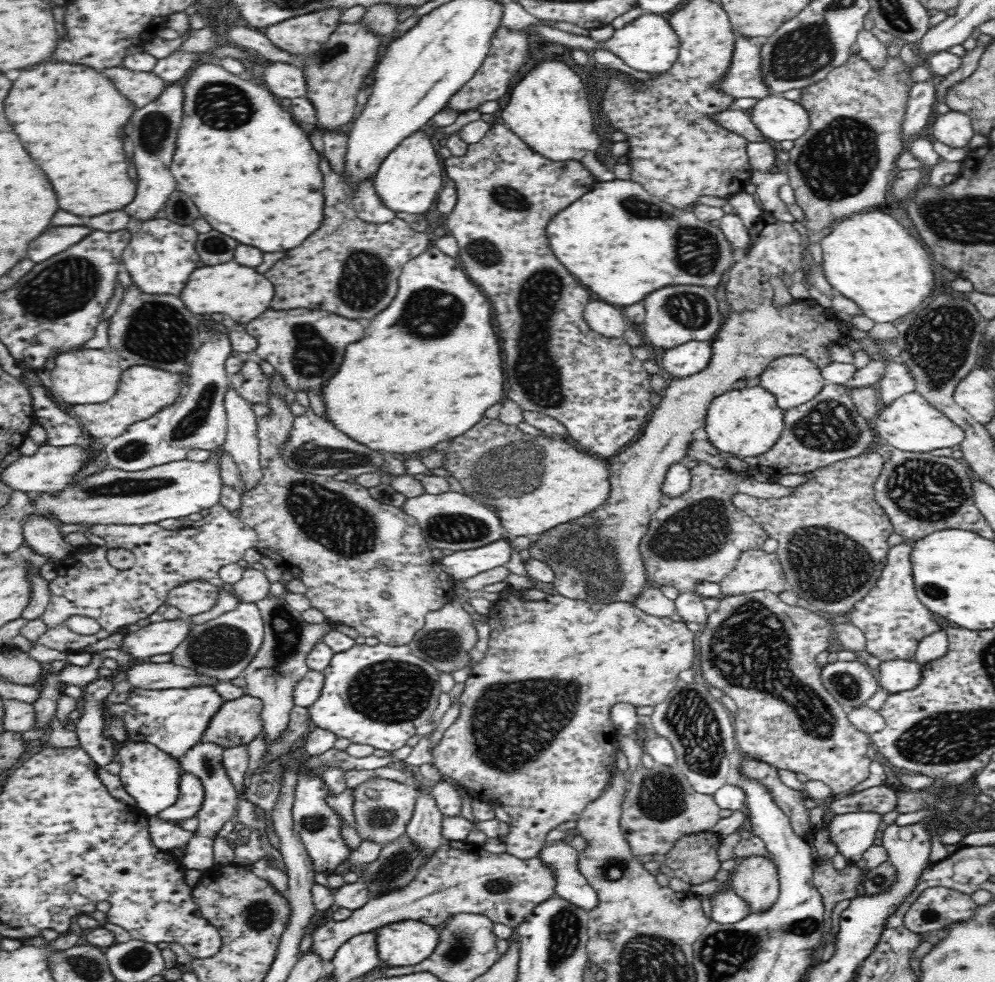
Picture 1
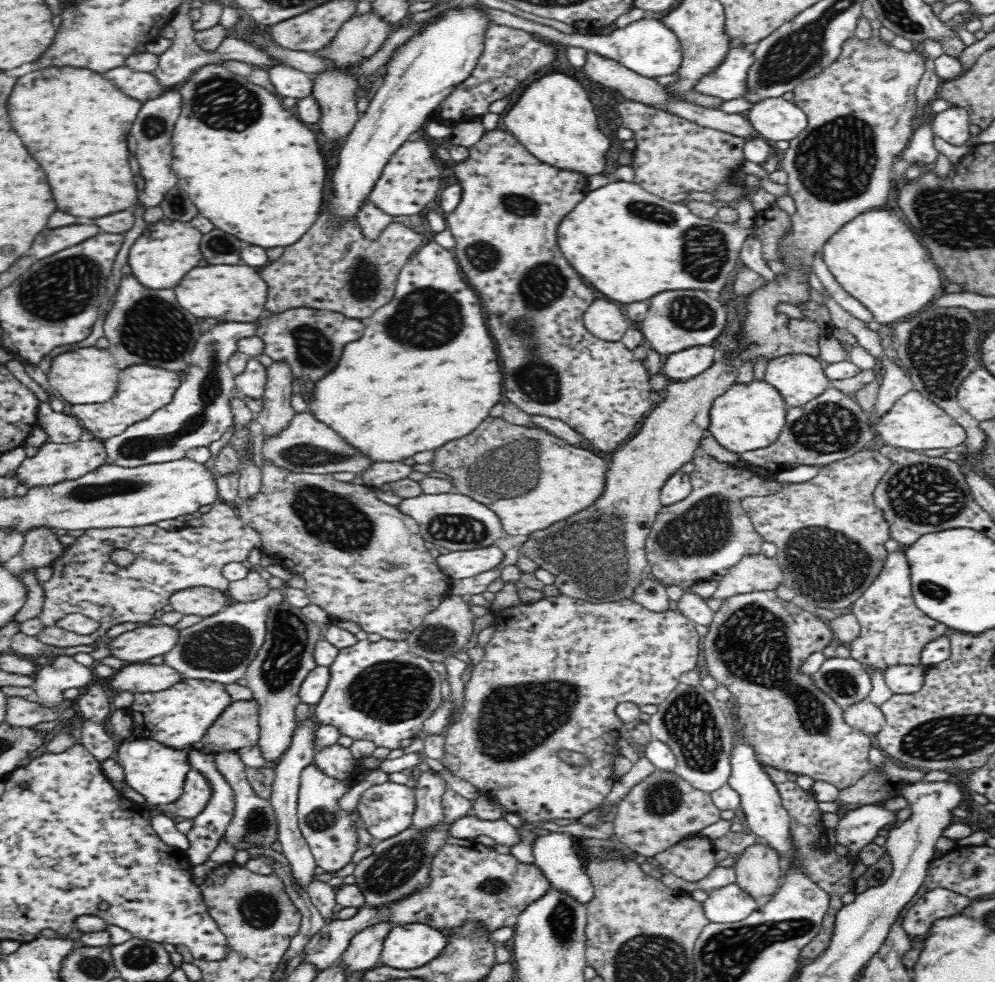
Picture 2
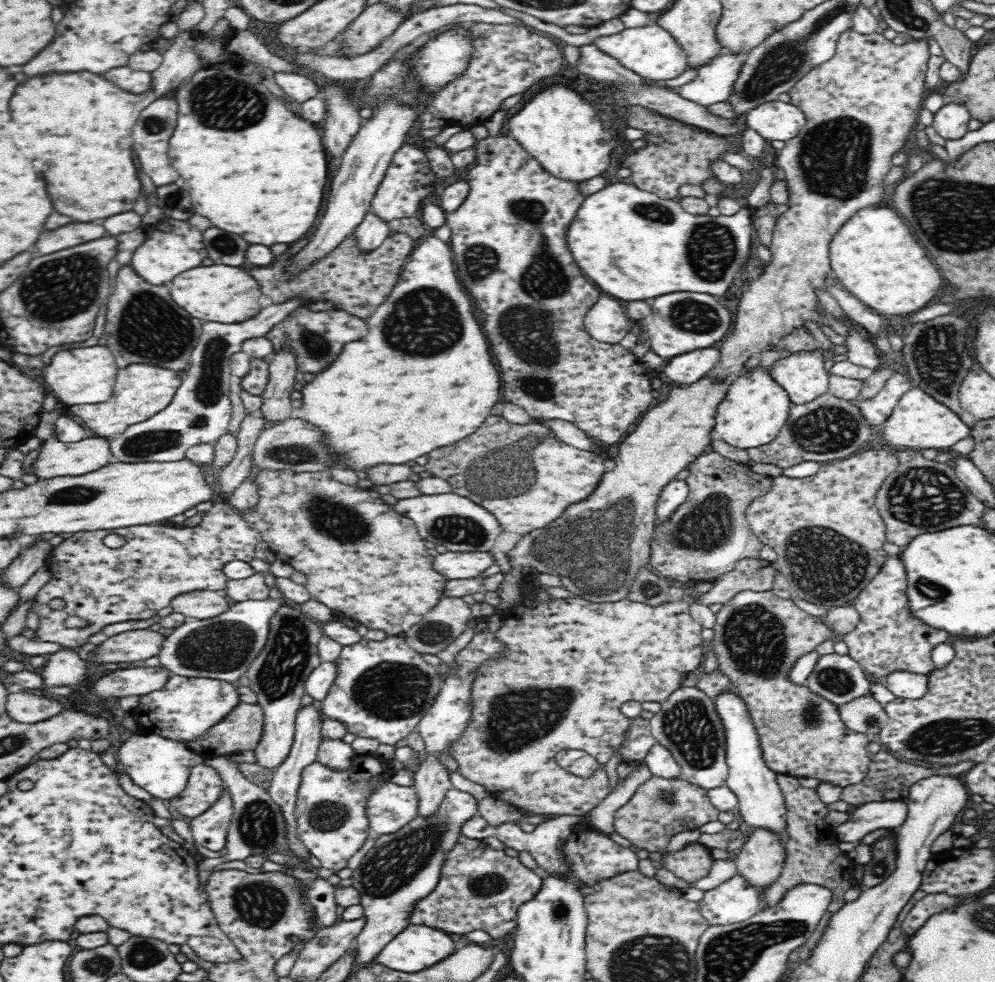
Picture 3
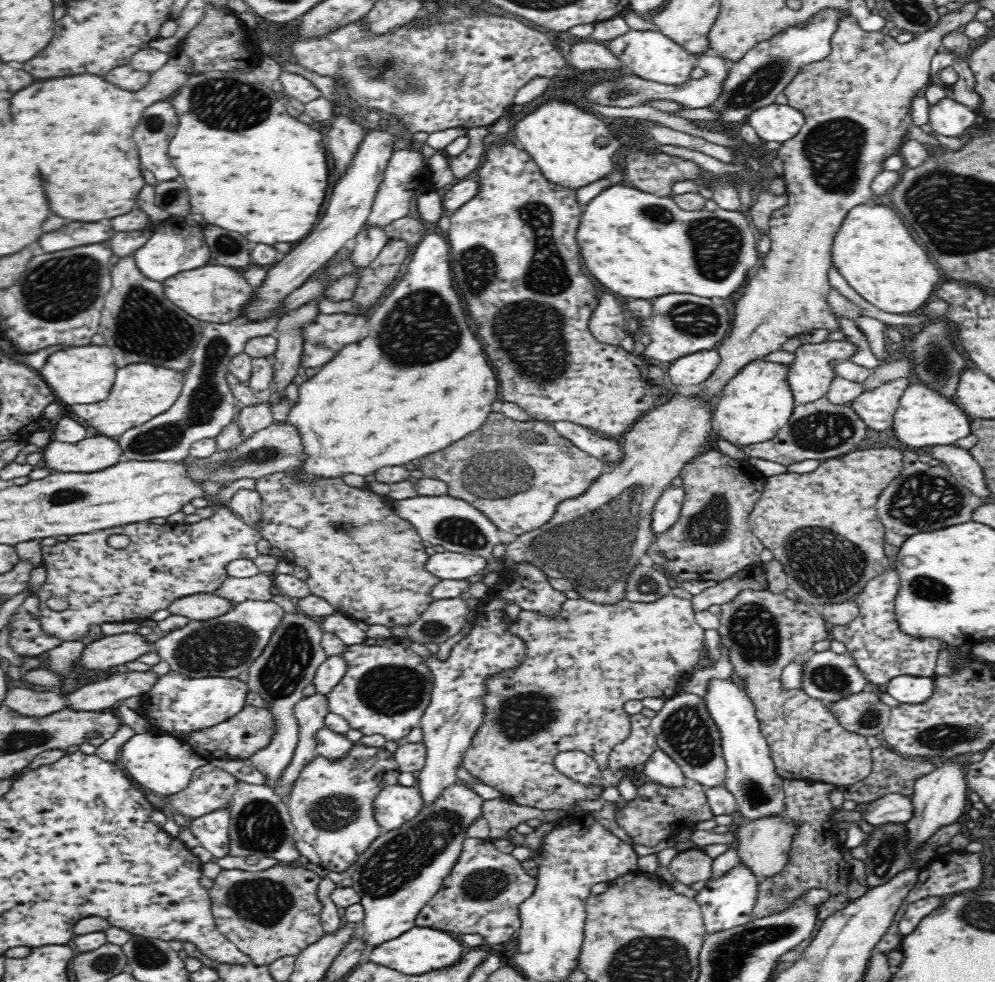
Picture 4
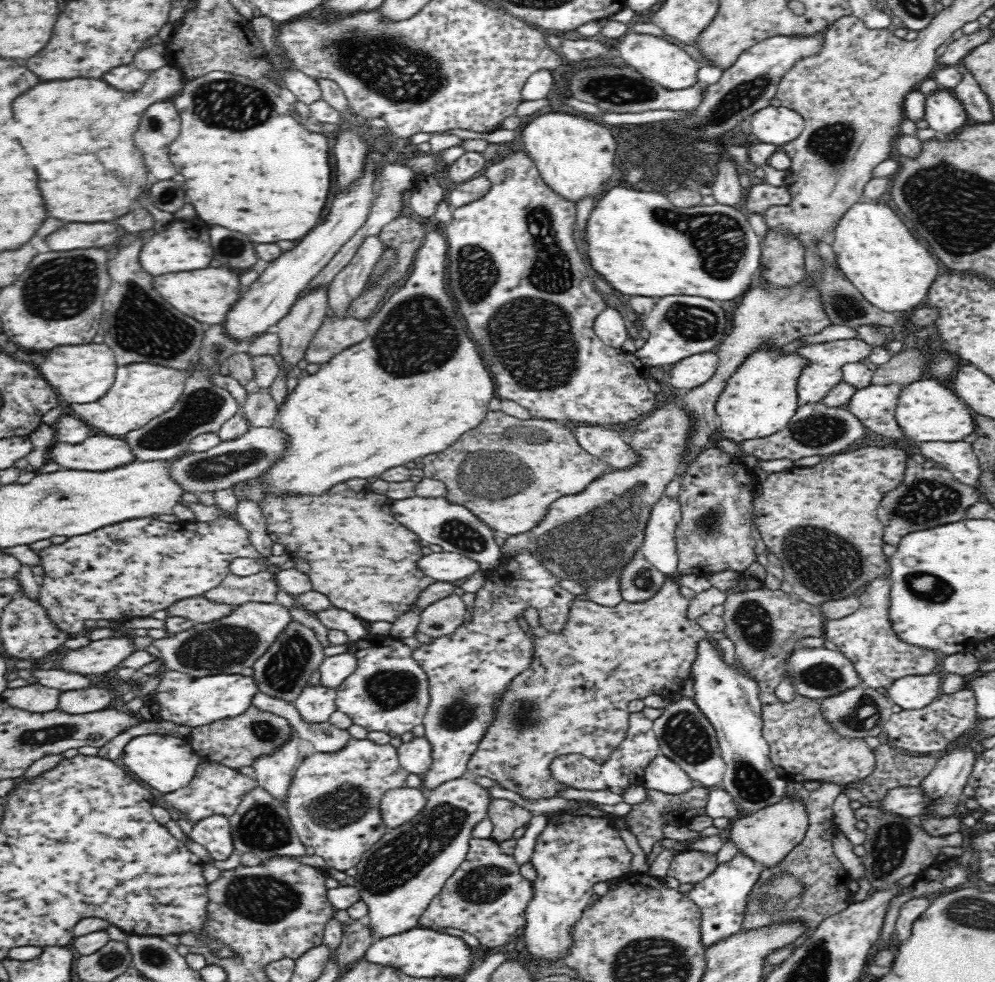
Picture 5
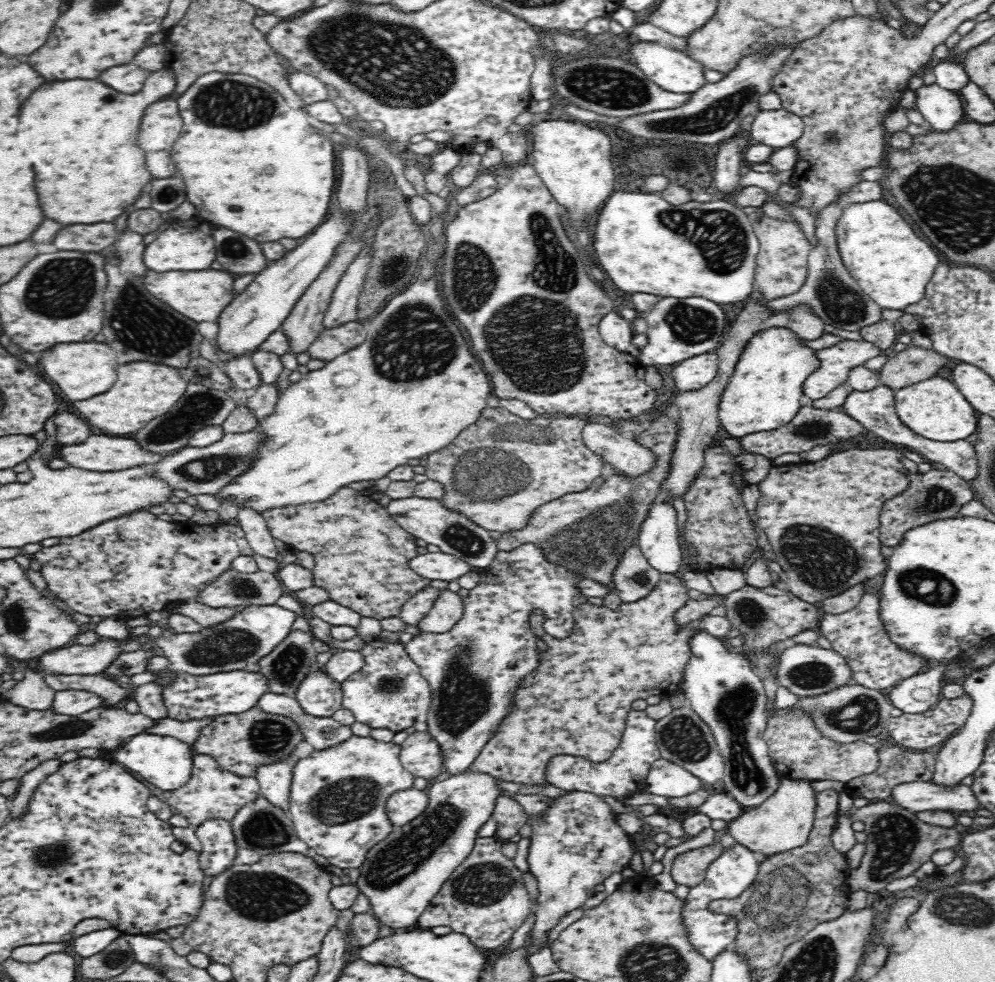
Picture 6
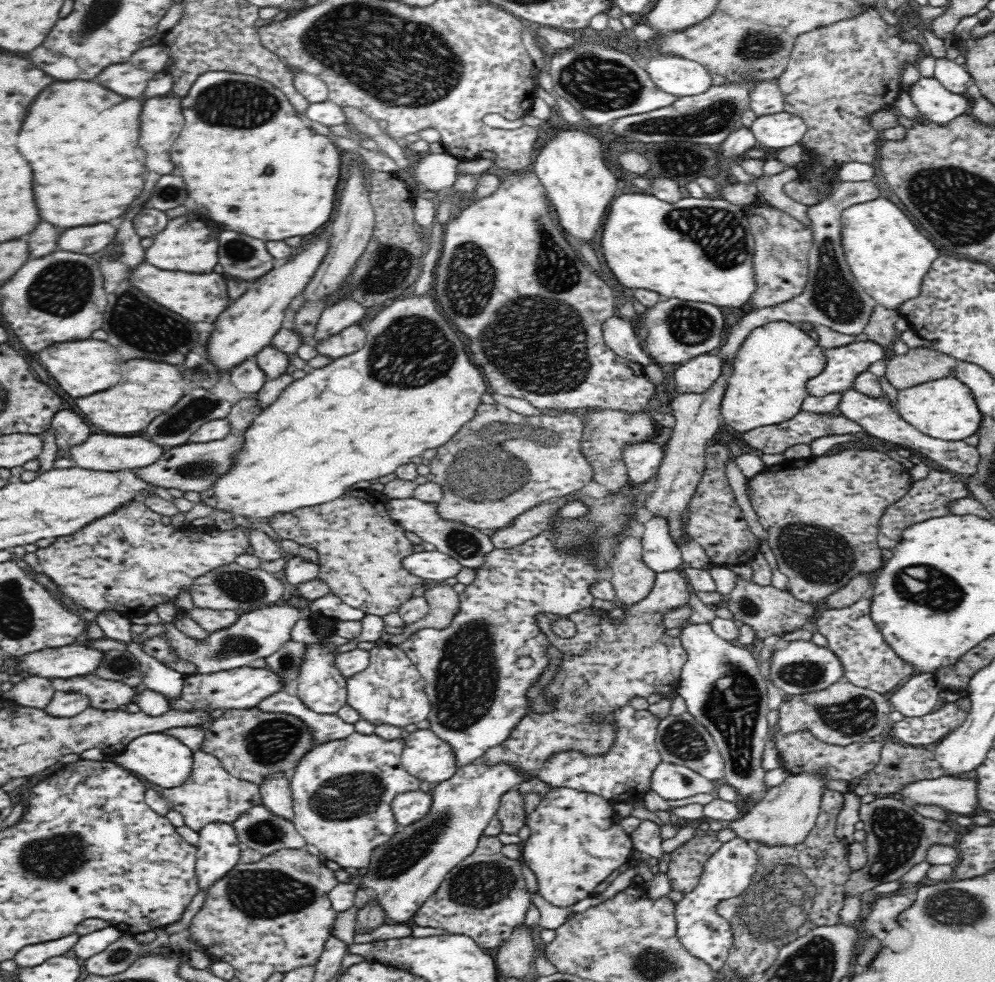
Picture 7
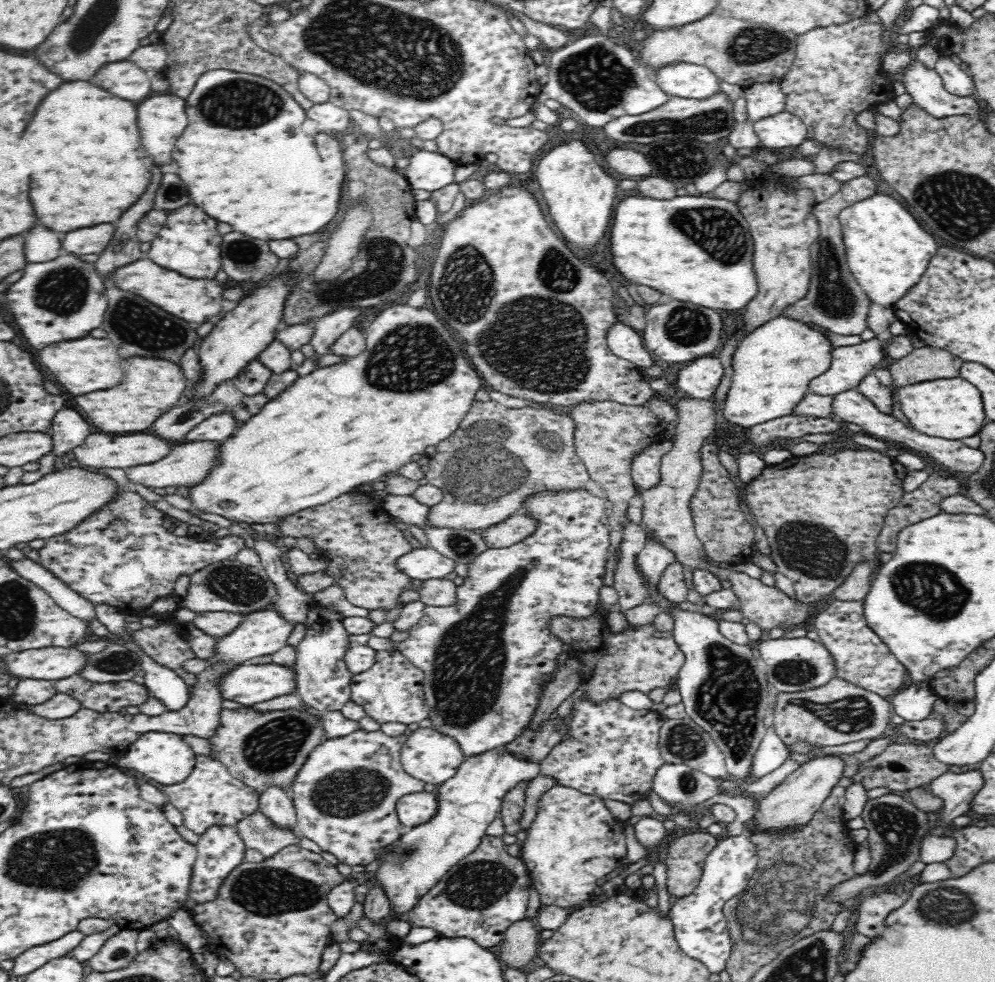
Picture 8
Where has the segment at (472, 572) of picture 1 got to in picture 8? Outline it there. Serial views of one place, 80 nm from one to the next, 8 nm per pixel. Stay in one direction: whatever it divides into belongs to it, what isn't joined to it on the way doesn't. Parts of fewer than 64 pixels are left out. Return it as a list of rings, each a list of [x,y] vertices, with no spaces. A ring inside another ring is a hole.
[[[432,546],[412,548],[408,554],[402,554],[396,560],[396,566],[402,573],[420,581],[446,578],[456,564],[456,561],[446,558]]]

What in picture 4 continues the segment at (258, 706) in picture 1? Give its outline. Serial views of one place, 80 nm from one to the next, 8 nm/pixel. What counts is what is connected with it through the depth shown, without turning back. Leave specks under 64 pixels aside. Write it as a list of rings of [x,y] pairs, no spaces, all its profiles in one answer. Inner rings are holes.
[[[246,705],[232,718],[214,726],[202,728],[202,730],[194,730],[185,739],[191,748],[207,762],[214,759],[251,760],[256,752],[268,748],[267,746],[276,731],[277,720],[275,720],[269,708],[256,708]]]

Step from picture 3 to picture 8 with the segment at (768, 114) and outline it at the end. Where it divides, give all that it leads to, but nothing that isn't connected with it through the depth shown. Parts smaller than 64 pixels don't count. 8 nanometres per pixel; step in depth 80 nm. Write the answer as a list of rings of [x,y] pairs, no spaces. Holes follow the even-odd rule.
[[[786,110],[755,122],[754,130],[762,148],[800,147],[808,139],[802,119]]]

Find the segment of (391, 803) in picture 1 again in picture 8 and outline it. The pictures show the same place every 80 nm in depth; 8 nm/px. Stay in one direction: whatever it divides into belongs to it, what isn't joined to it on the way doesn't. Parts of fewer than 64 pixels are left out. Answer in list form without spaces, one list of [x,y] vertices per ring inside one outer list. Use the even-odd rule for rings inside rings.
[[[436,792],[405,794],[398,800],[396,808],[400,822],[406,829],[428,822],[438,812]]]

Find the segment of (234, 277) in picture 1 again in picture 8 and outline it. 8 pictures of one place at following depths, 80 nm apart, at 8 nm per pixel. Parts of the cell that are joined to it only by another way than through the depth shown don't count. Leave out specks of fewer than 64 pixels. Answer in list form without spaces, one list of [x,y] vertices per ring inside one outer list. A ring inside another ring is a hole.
[[[136,260],[114,272],[114,282],[122,290],[130,290],[146,301],[186,322],[210,322],[222,310],[222,286],[216,280],[193,280],[172,270],[160,268],[153,260]]]

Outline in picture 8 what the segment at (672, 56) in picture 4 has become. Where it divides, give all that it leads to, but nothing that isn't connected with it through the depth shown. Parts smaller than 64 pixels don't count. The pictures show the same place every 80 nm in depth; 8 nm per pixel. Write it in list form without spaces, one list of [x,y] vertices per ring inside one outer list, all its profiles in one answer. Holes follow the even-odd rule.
[[[672,63],[662,67],[654,79],[670,97],[707,99],[722,93],[721,81],[706,66],[690,63]]]

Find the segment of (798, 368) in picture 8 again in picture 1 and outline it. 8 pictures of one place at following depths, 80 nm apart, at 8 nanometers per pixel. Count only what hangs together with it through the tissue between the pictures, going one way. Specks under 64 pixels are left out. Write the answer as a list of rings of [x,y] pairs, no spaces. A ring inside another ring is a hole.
[[[759,384],[732,388],[709,404],[704,427],[708,440],[722,453],[749,459],[770,450],[780,438],[785,427],[784,411],[778,406],[776,397]]]

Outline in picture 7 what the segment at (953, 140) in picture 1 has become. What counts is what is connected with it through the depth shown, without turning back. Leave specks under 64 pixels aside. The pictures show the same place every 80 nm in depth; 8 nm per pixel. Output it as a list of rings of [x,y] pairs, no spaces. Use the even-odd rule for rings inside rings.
[[[919,76],[918,80],[909,87],[908,94],[920,113],[936,124],[946,124],[946,122],[956,116],[968,113],[971,110],[971,95],[954,94],[941,85],[941,82],[934,76]]]

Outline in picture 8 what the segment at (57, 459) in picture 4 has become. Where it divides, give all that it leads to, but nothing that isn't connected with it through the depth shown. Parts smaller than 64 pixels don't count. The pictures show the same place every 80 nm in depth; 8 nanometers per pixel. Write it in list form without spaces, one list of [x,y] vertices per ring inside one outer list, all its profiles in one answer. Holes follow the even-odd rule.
[[[90,433],[86,440],[71,450],[74,452],[75,462],[73,464],[83,466],[84,468],[130,468],[138,464],[148,464],[158,462],[170,454],[171,448],[168,440],[164,440],[155,434],[146,433],[125,433],[124,435],[112,436],[108,433]]]

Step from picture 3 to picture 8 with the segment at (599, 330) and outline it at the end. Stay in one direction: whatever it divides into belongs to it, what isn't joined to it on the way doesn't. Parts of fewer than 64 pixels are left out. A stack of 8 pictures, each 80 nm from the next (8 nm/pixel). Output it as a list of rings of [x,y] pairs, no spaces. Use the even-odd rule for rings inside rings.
[[[622,319],[612,325],[607,332],[607,345],[616,356],[630,361],[642,369],[650,368],[658,362],[656,357],[644,346],[640,333]]]

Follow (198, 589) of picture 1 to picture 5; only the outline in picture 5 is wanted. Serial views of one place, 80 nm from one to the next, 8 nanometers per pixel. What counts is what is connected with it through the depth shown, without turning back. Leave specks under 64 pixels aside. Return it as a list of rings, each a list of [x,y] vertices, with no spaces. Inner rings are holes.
[[[200,595],[185,598],[175,602],[167,610],[168,616],[180,616],[192,620],[195,624],[210,624],[232,614],[233,607],[227,604],[214,604],[206,597]]]

